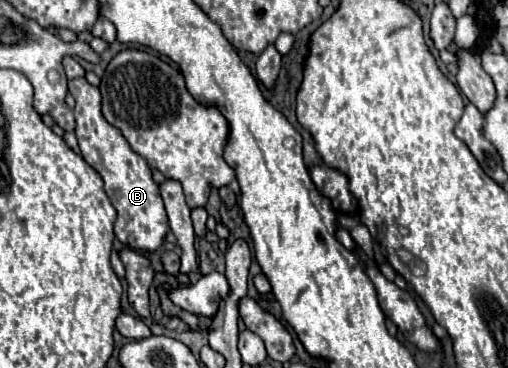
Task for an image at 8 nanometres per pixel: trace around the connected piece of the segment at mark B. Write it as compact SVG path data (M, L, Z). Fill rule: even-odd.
M85 78L69 80L69 92L75 96L75 118L77 118L77 140L85 162L97 170L105 182L105 192L117 210L115 236L127 248L135 250L157 250L169 230L167 214L159 194L159 186L153 182L151 168L143 156L133 152L119 128L109 124L101 114L101 92L91 86Z

